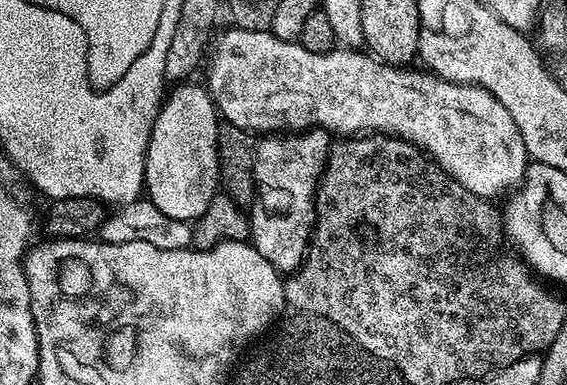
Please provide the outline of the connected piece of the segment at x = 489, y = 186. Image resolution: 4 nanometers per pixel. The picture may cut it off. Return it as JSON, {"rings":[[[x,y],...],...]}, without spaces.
{"rings":[[[229,28],[221,34],[221,32],[213,35],[212,41],[208,47],[208,53],[204,59],[204,71],[206,70],[206,79],[204,85],[210,92],[211,98],[214,100],[215,106],[218,108],[219,115],[229,125],[240,128],[241,130],[249,130],[258,136],[266,136],[271,132],[301,132],[311,128],[320,130],[329,130],[334,136],[366,136],[373,132],[378,136],[389,136],[392,138],[404,139],[405,142],[412,143],[415,147],[422,150],[447,175],[456,179],[464,188],[467,188],[474,195],[492,200],[496,196],[517,189],[518,186],[525,181],[526,170],[530,165],[530,157],[526,147],[524,147],[523,136],[516,127],[516,122],[512,118],[512,114],[508,112],[504,104],[500,100],[496,100],[494,96],[482,86],[464,85],[459,82],[445,81],[438,77],[437,74],[429,72],[421,72],[417,74],[413,68],[399,68],[397,66],[386,65],[385,62],[379,61],[378,58],[371,56],[369,53],[359,52],[354,48],[335,48],[327,54],[317,54],[310,52],[304,48],[299,41],[289,42],[288,40],[280,40],[275,34],[269,30],[239,30],[237,28]]]}

